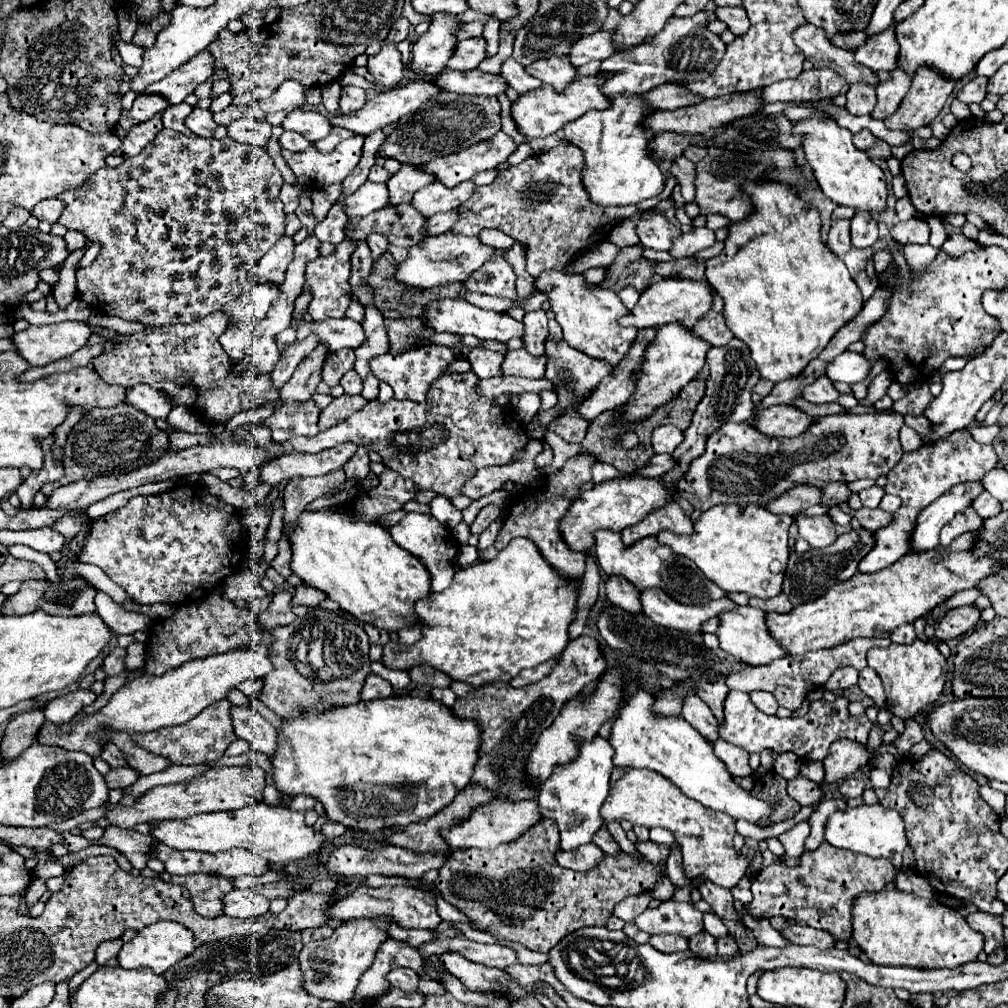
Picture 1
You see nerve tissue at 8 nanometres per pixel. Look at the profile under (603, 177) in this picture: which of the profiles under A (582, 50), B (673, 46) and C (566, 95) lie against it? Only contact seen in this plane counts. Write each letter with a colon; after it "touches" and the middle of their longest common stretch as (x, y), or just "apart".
A: apart
B: touches (626, 94)
C: touches (587, 111)

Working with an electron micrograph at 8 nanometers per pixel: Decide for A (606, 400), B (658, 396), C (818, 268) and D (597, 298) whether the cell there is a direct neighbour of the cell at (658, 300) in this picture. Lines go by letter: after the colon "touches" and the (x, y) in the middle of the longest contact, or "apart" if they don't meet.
A: touches (649, 327)
B: touches (676, 322)
C: touches (711, 285)
D: touches (626, 325)

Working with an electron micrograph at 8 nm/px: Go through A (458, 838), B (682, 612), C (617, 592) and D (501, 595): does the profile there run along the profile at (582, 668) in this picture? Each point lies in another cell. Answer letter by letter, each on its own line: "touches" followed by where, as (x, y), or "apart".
A: touches (518, 799)
B: apart
C: apart
D: touches (493, 682)

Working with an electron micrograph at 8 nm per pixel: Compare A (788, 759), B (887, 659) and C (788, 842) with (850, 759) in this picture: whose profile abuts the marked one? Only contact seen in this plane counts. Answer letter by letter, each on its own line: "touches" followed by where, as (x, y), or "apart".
A: apart
B: apart
C: apart

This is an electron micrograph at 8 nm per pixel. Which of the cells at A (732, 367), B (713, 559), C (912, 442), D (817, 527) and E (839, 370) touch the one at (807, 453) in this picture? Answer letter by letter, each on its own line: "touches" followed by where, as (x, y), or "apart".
A: touches (707, 440)
B: touches (734, 503)
C: touches (899, 439)
D: apart
E: apart

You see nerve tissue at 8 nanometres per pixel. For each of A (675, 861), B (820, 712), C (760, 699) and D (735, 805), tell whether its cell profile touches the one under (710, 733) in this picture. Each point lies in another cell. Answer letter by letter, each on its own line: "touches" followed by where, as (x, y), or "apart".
A: apart
B: touches (719, 732)
C: apart
D: touches (696, 729)

